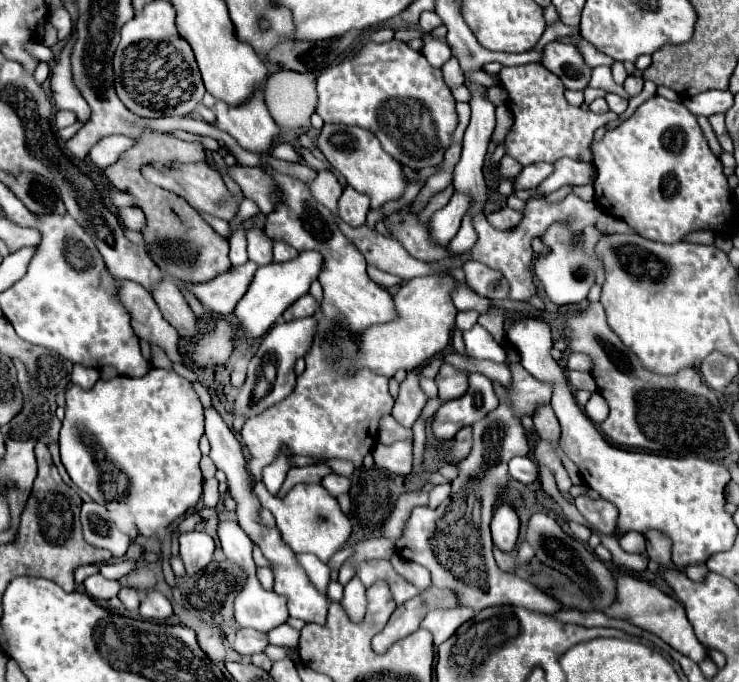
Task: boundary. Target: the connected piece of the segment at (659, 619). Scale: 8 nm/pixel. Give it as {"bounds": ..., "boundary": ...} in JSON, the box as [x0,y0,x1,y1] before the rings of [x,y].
{"bounds":[605,575,709,663],"boundary":[[[617,575],[617,601],[605,611],[609,617],[619,617],[625,619],[641,629],[647,629],[651,633],[655,633],[657,637],[661,637],[665,643],[669,643],[673,649],[677,649],[679,653],[683,653],[685,657],[693,659],[695,663],[701,663],[709,657],[707,647],[703,643],[699,643],[699,639],[693,633],[693,627],[685,615],[685,609],[679,601],[671,599],[669,595],[661,593],[655,585],[649,585],[647,581],[635,579],[631,575]]]}

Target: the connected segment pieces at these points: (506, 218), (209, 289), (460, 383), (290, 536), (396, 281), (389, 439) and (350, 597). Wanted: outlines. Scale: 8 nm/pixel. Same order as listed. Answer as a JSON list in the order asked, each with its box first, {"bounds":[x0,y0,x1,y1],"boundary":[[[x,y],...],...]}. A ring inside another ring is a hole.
[{"bounds":[487,207,521,231],"boundary":[[[505,207],[505,209],[499,209],[499,211],[495,211],[495,213],[489,213],[489,215],[487,215],[487,221],[489,221],[495,229],[499,229],[499,231],[509,231],[509,229],[515,229],[515,227],[519,225],[521,213]]]},{"bounds":[187,261,257,315],"boundary":[[[247,261],[241,267],[233,267],[231,271],[219,275],[213,281],[201,285],[187,285],[199,301],[215,315],[229,315],[235,309],[235,303],[247,293],[247,283],[251,283],[251,275],[257,271],[257,263]]]},{"bounds":[435,363,469,401],"boundary":[[[443,363],[437,377],[435,377],[441,401],[451,401],[451,399],[463,395],[467,391],[467,377],[469,377],[467,373],[457,371],[449,363]]]},{"bounds":[253,482,351,563],"boundary":[[[262,482],[254,484],[253,490],[262,507],[267,507],[275,521],[277,529],[281,533],[281,539],[295,551],[295,553],[313,553],[323,563],[329,563],[329,559],[345,545],[347,537],[351,535],[351,523],[339,509],[339,503],[335,497],[331,497],[321,485],[295,485],[283,499],[271,497],[268,501],[268,491],[262,491]]]},{"bounds":[367,265,402,288],"boundary":[[[371,265],[367,267],[367,273],[371,275],[371,279],[373,279],[375,283],[379,283],[379,285],[386,288],[399,285],[402,282],[401,278],[390,273],[380,271],[377,267],[371,267]]]},{"bounds":[377,415,413,445],"boundary":[[[383,415],[383,417],[381,417],[381,421],[379,421],[379,435],[377,435],[377,441],[379,441],[379,443],[391,445],[391,443],[395,443],[395,441],[399,441],[399,439],[407,439],[407,437],[411,437],[411,435],[413,435],[413,433],[411,433],[409,429],[401,427],[401,425],[393,419],[393,415]]]},{"bounds":[341,577,367,621],"boundary":[[[353,577],[345,585],[345,595],[341,599],[341,605],[343,605],[343,609],[351,621],[361,621],[365,617],[367,597],[365,597],[365,587],[363,587],[359,577]]]}]

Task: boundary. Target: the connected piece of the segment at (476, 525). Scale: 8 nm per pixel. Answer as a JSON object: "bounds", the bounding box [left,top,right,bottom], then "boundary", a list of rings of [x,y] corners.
{"bounds":[395,363,563,615],"boundary":[[[511,363],[509,369],[513,373],[513,385],[507,387],[511,405],[499,403],[495,411],[473,425],[473,449],[459,463],[459,477],[451,481],[451,497],[437,509],[415,507],[405,533],[395,541],[395,547],[403,559],[429,569],[435,587],[451,587],[457,591],[459,603],[473,611],[493,605],[517,605],[529,611],[553,615],[563,609],[563,603],[555,603],[551,595],[543,595],[543,591],[533,583],[501,571],[493,559],[493,541],[489,531],[493,505],[497,497],[501,497],[501,491],[505,491],[513,501],[519,499],[515,491],[507,489],[507,463],[517,455],[527,455],[529,451],[529,439],[521,425],[521,417],[533,415],[535,407],[549,403],[553,395],[551,383],[535,379],[519,363]]]}

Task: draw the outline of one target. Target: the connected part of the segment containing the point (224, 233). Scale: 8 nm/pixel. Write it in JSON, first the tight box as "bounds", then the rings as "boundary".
{"bounds":[203,215,232,238],"boundary":[[[203,215],[203,219],[205,219],[205,221],[207,221],[207,223],[209,223],[209,225],[211,225],[222,237],[228,238],[231,236],[232,229],[227,221],[217,219],[217,217],[213,217],[213,215]]]}

